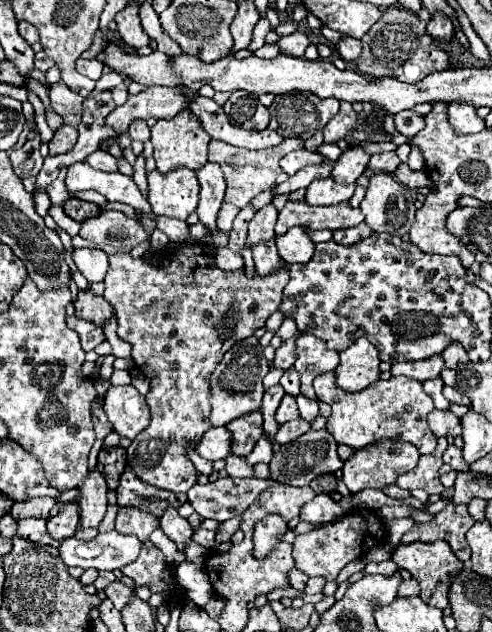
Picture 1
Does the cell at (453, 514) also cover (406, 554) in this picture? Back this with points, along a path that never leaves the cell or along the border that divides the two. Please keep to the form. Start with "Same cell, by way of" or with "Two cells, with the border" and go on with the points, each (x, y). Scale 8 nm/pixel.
Two cells, with the border (401, 544), (410, 545), (410, 543), (415, 542), (433, 543), (434, 541), (442, 540), (450, 545), (454, 555), (460, 561), (467, 564)

